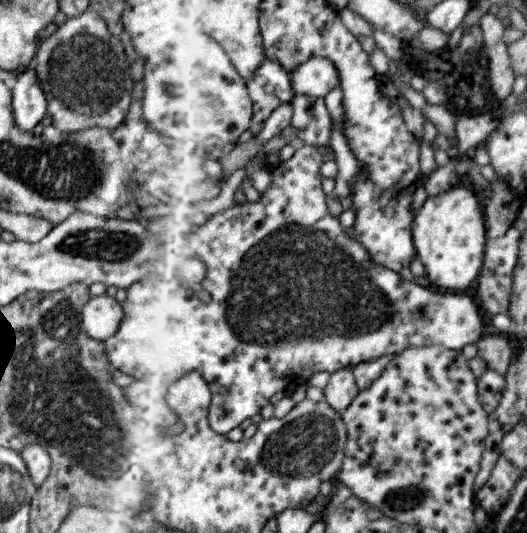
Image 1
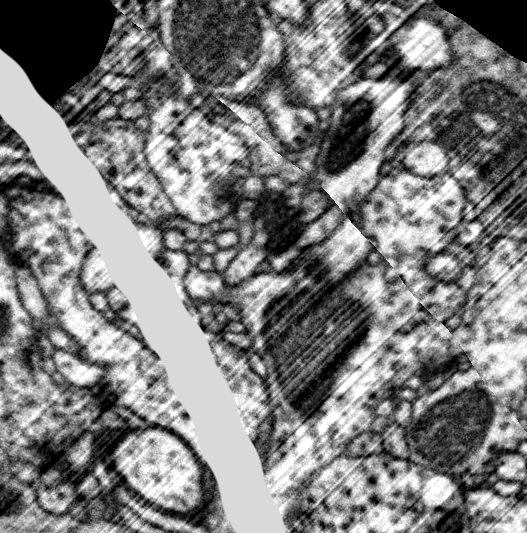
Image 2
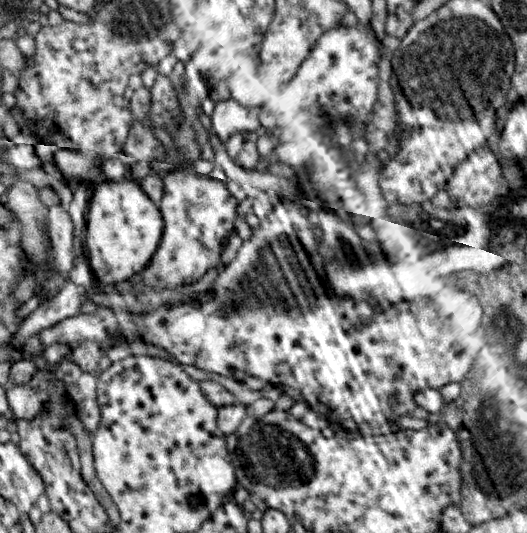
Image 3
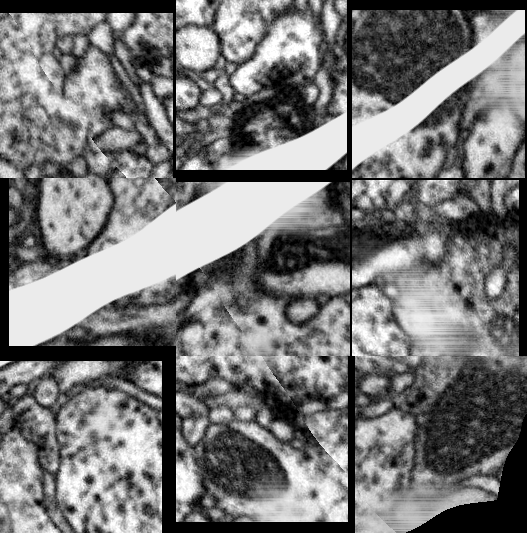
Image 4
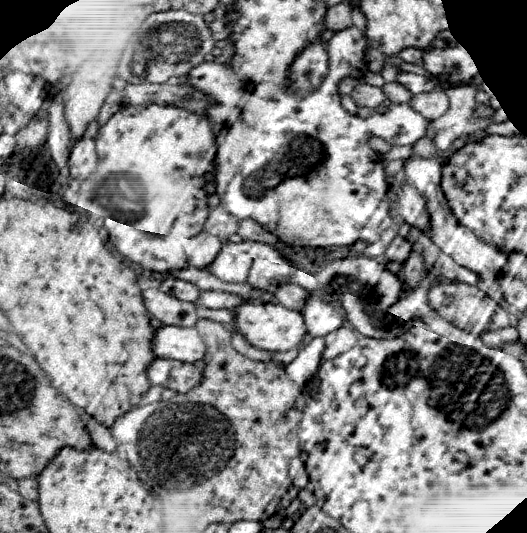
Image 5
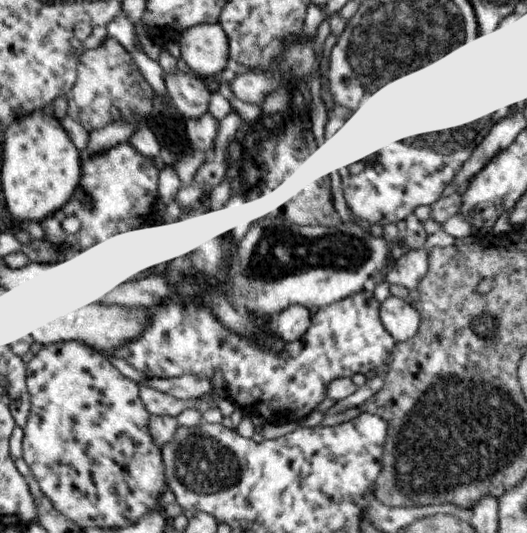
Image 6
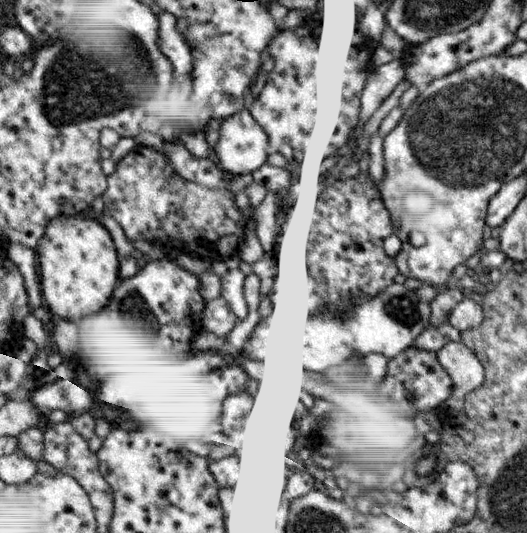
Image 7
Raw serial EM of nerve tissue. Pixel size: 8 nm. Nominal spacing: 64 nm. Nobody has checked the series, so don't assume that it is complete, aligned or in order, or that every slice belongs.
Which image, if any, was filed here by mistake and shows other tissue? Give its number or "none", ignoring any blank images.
5

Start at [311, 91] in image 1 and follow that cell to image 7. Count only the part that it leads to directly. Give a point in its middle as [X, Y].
[244, 145]

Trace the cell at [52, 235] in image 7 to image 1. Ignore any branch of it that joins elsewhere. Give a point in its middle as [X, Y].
[448, 232]

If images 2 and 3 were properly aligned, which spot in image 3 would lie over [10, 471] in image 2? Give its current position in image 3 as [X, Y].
[14, 99]

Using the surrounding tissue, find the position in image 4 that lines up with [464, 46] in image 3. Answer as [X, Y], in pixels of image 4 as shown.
[415, 28]

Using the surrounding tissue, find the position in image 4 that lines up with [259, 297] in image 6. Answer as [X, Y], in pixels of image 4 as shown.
[268, 291]

